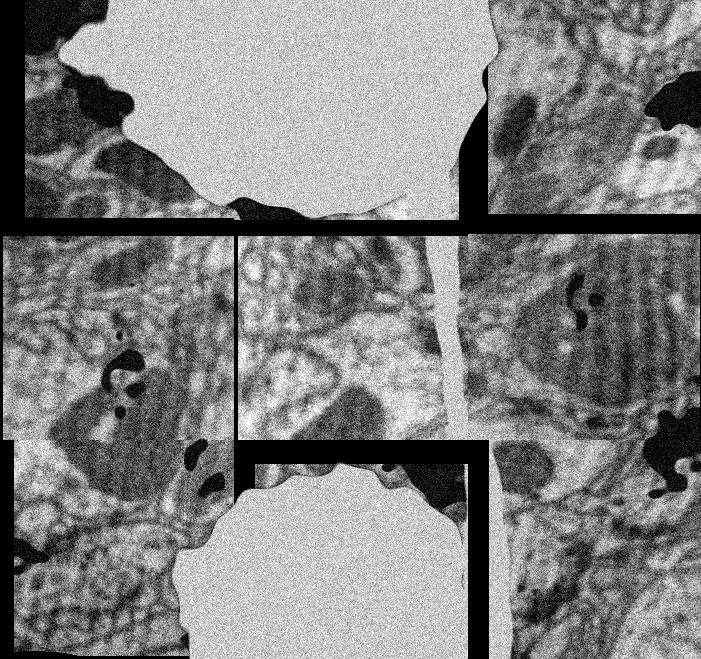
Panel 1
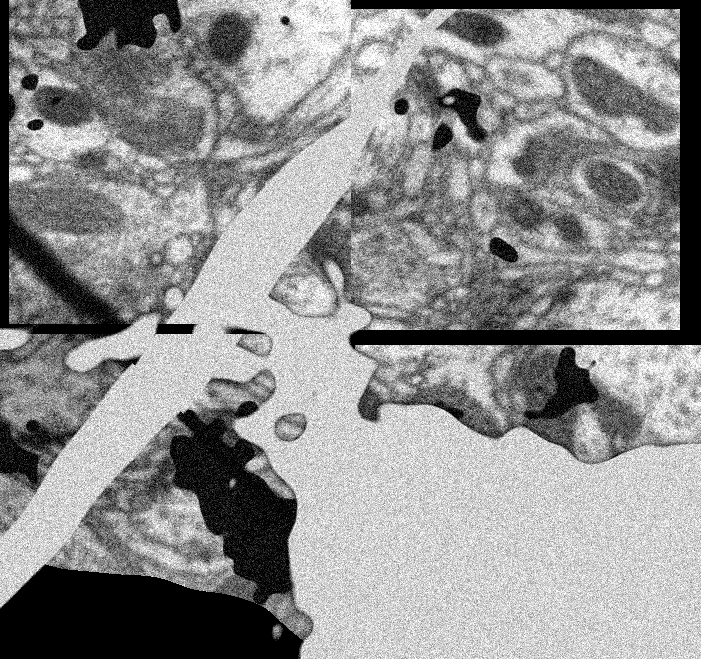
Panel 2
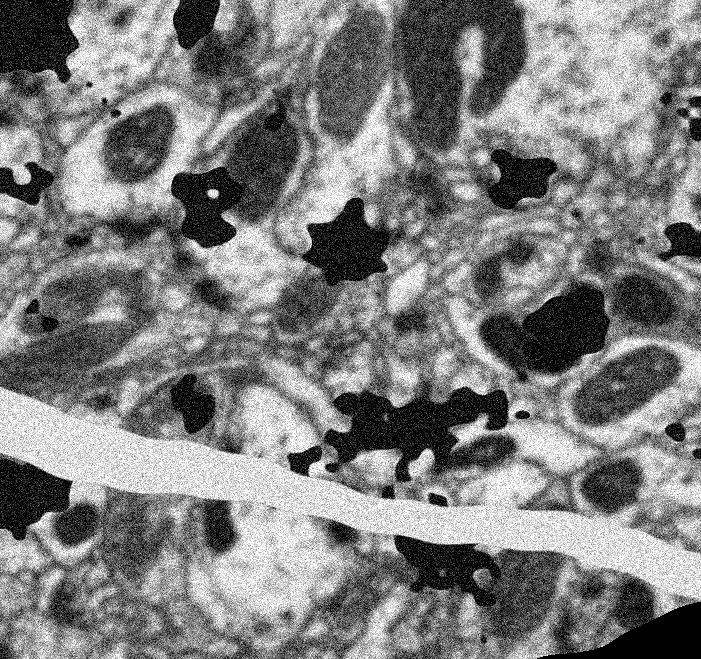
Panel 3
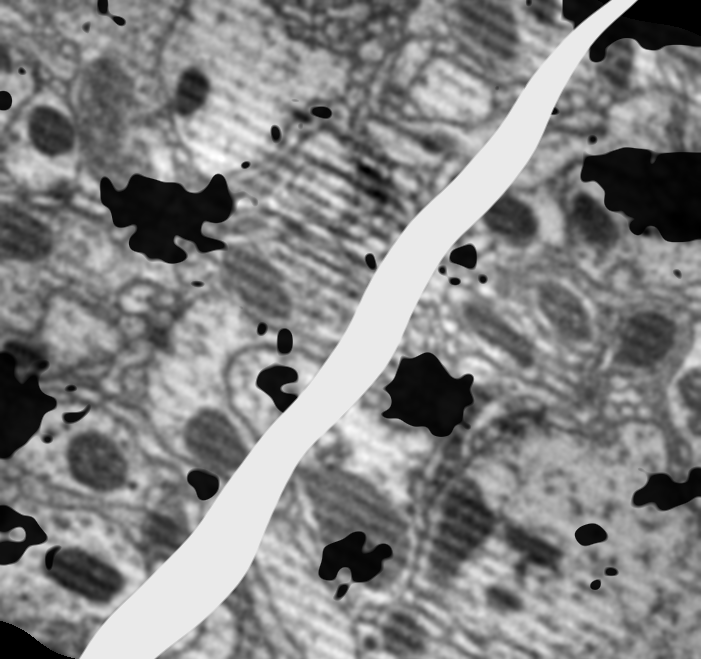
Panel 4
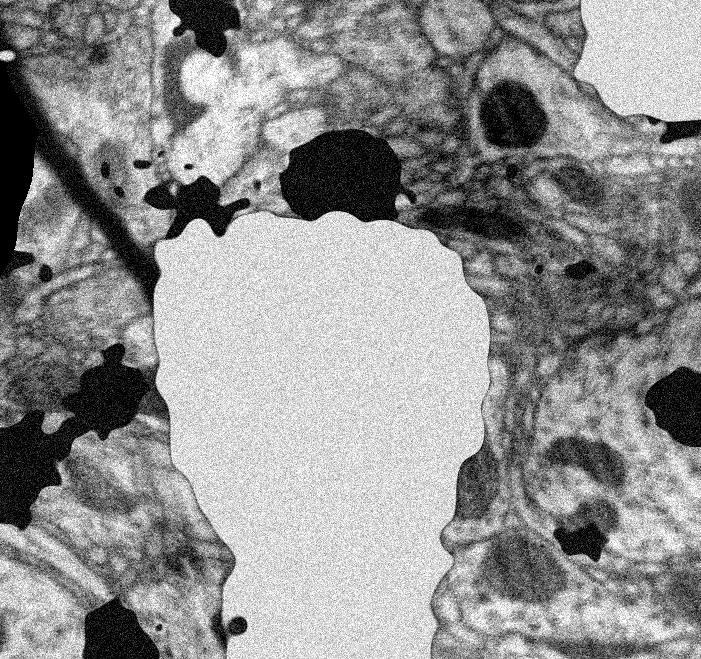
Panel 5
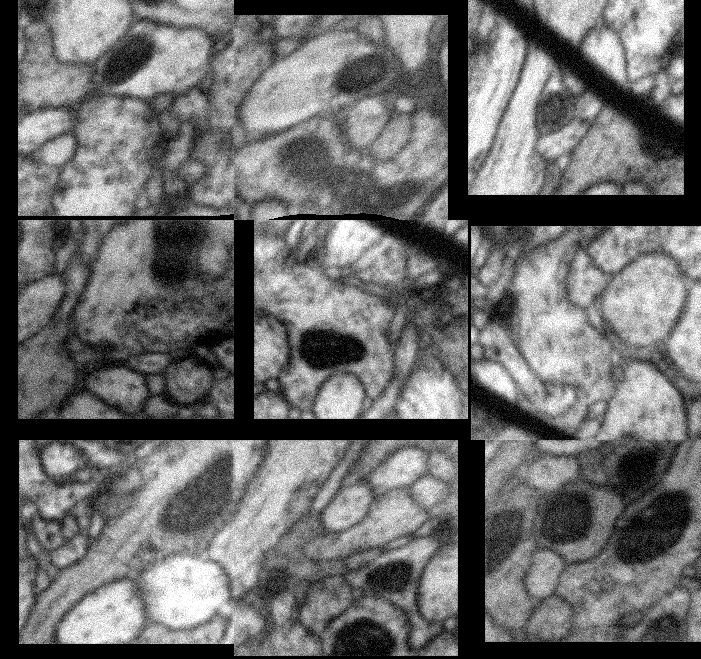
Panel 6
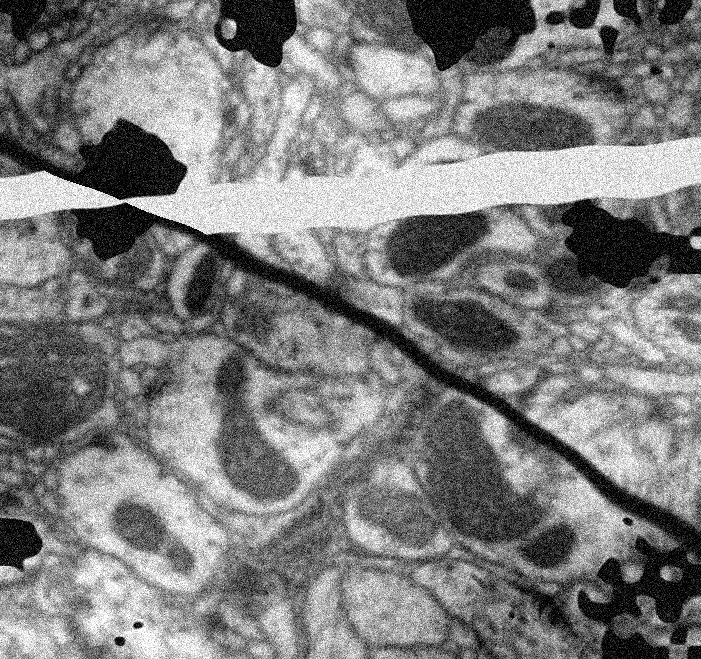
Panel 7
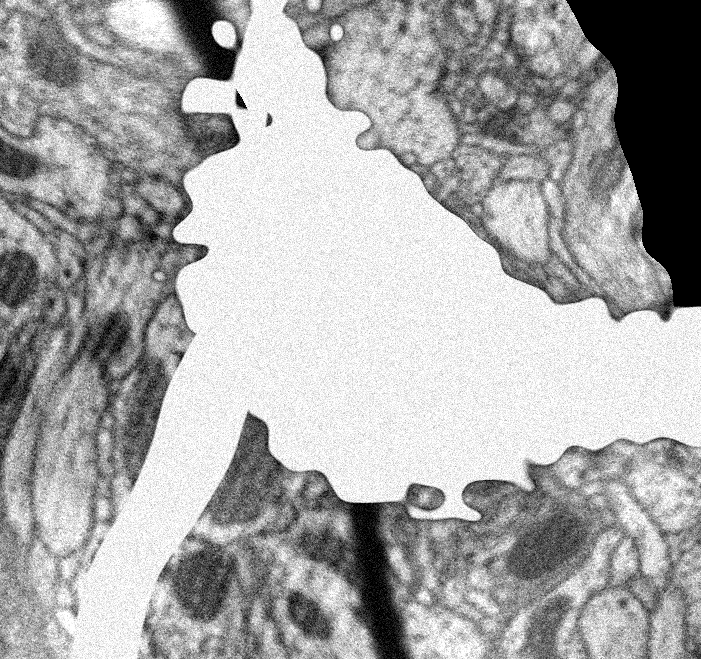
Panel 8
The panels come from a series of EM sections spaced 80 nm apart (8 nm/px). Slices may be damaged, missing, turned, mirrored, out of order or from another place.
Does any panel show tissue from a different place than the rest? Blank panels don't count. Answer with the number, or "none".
6

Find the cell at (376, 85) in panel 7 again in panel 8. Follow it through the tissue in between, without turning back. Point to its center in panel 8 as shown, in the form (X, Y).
(514, 213)

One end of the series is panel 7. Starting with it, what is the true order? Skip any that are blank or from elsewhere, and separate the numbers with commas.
7, 1, 3, 2, 4, 8, 5

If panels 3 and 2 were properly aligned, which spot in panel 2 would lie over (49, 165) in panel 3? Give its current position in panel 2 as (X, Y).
(107, 375)

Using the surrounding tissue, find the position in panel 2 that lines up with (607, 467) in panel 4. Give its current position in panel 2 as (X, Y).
(667, 304)

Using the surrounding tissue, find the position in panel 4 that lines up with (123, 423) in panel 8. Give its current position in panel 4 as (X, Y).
(317, 528)

